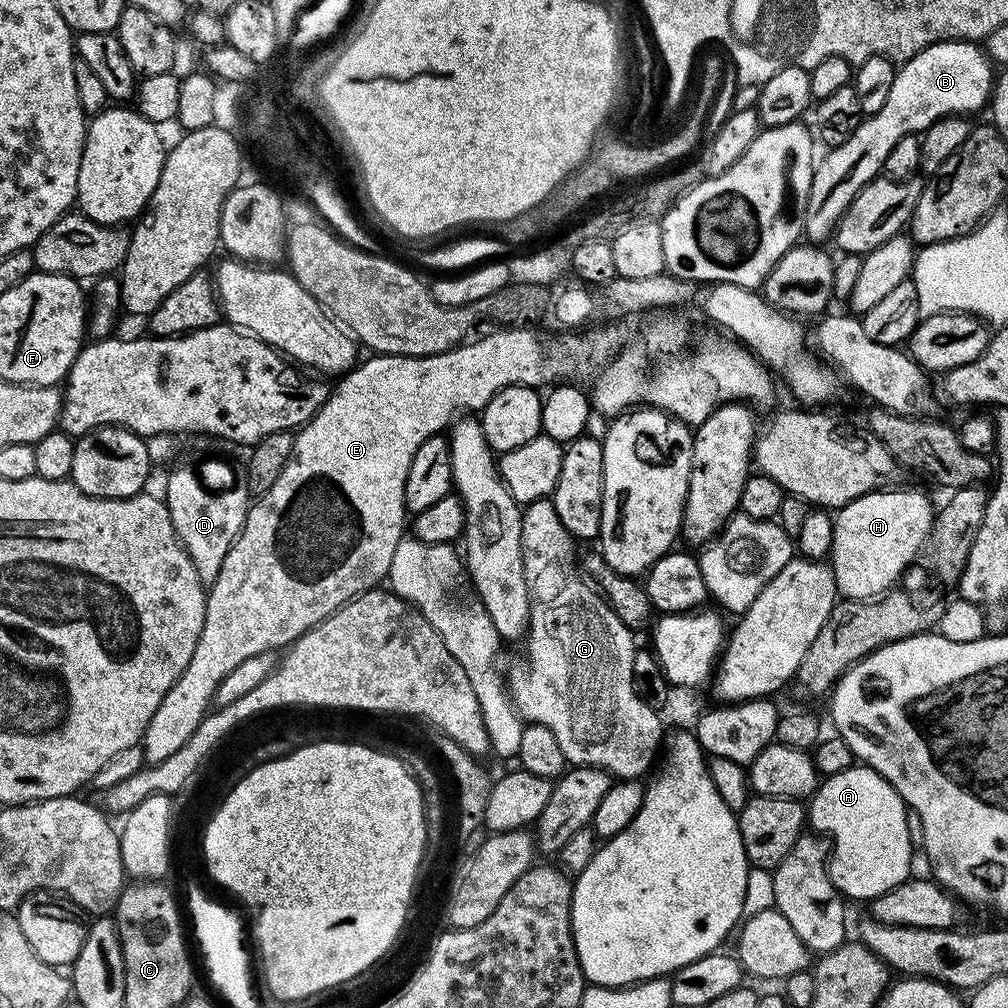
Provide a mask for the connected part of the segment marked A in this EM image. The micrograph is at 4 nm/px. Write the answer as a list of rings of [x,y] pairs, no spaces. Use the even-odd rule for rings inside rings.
[[[853,766],[842,774],[823,777],[819,788],[810,797],[806,816],[811,827],[812,824],[816,827],[813,829],[817,833],[827,834],[830,837],[828,873],[840,895],[849,901],[874,901],[909,879],[911,872],[908,871],[912,868],[912,832],[908,829],[910,812],[904,799],[893,790],[892,783],[882,778],[874,769],[867,766]]]

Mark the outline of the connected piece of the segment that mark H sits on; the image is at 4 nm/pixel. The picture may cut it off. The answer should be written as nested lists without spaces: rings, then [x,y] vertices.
[[[893,486],[887,490],[879,492],[871,492],[862,498],[854,498],[854,502],[850,502],[846,507],[839,509],[835,513],[832,525],[834,526],[834,542],[832,543],[832,551],[830,553],[830,563],[832,565],[832,573],[836,579],[837,593],[846,600],[874,600],[877,599],[889,590],[897,587],[896,579],[903,574],[908,568],[908,563],[915,558],[920,552],[920,547],[929,543],[932,535],[932,525],[934,523],[934,504],[928,501],[928,496],[924,492],[915,492],[912,488],[904,488],[905,486]]]

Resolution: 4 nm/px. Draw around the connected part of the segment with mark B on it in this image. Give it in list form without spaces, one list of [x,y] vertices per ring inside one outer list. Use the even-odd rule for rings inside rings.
[[[939,40],[937,44],[931,44],[929,48],[924,48],[914,58],[903,61],[897,67],[894,86],[890,86],[890,94],[886,98],[886,103],[878,114],[864,116],[860,121],[858,130],[846,138],[846,142],[829,147],[824,157],[819,157],[812,173],[812,185],[808,195],[808,205],[804,207],[804,227],[803,235],[812,242],[824,242],[833,235],[844,211],[854,202],[854,198],[859,194],[864,185],[875,180],[877,176],[884,172],[884,163],[894,150],[894,146],[903,136],[913,134],[923,134],[932,124],[948,116],[967,117],[968,112],[976,112],[980,107],[987,105],[991,101],[994,85],[994,65],[988,58],[988,53],[979,43],[967,40]]]

